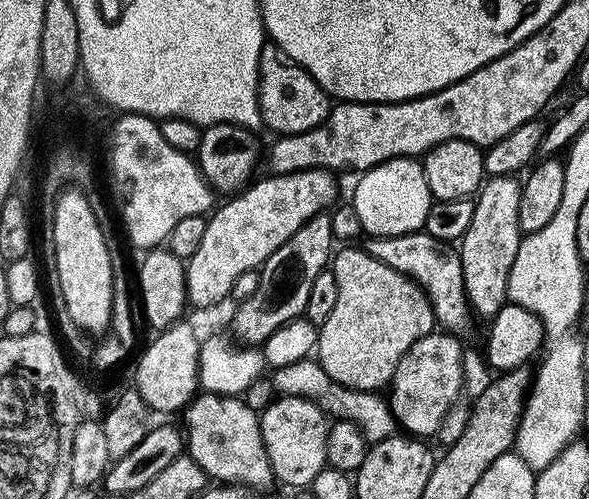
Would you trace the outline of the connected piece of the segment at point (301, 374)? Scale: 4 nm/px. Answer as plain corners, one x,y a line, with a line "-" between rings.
310,357
296,362
294,365
278,367
274,370
273,375
271,383
278,394
303,396
304,399
319,404
322,411
334,420
355,421
363,429
370,444
396,434
399,423
393,412
392,404
382,394
371,391
355,391
347,386
339,385
314,358

